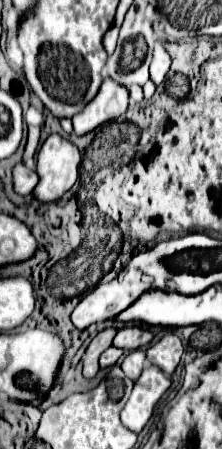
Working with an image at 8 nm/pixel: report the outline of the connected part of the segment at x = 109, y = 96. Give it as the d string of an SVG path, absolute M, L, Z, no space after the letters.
M110 76L104 78L94 100L80 114L72 118L74 132L82 136L92 132L100 124L122 116L128 110L128 100L130 100L130 92L126 86L114 82Z

